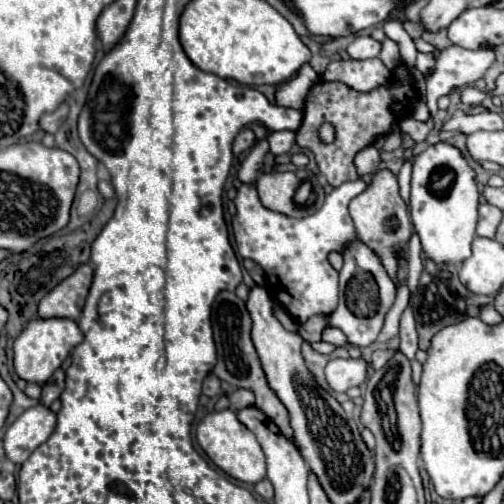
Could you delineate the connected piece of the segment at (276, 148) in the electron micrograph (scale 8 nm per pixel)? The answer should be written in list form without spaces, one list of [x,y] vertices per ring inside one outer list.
[[[276,131],[268,137],[270,141],[270,151],[274,155],[282,155],[282,153],[288,153],[290,147],[294,145],[294,137],[296,133],[294,131]]]

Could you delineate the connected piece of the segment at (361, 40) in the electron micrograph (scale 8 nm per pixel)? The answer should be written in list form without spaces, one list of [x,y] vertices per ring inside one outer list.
[[[360,35],[348,45],[346,51],[348,51],[350,59],[372,59],[372,57],[378,57],[380,43],[368,35]]]

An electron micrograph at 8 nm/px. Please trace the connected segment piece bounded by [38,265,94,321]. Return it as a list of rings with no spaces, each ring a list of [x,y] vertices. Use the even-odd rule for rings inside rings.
[[[80,265],[66,281],[56,285],[38,305],[40,319],[72,319],[78,321],[92,283],[92,267]]]

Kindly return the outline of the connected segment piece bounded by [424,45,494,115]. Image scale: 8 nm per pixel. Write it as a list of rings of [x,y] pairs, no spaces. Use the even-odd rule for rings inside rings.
[[[452,45],[440,51],[436,67],[432,67],[426,77],[426,105],[430,113],[438,113],[436,101],[442,95],[448,95],[454,87],[464,87],[482,79],[486,69],[494,63],[494,51],[488,49],[462,49]]]

